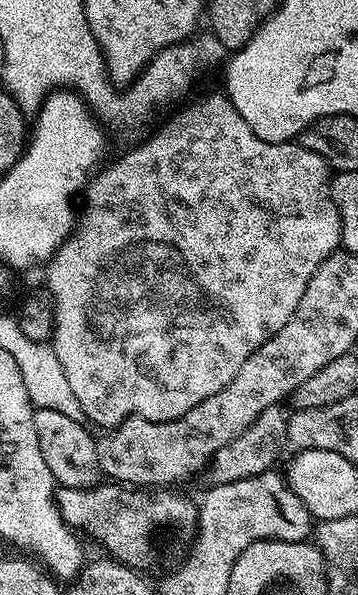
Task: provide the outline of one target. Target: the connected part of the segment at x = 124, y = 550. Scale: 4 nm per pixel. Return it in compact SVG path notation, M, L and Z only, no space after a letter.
M101 483L93 485L91 489L65 489L57 488L54 496L56 506L60 508L60 514L64 521L73 530L81 534L89 533L98 544L104 545L109 558L121 561L126 567L137 571L148 571L156 565L156 533L163 529L169 529L177 533L185 543L191 542L196 536L198 524L198 505L191 501L184 493L175 493L172 487L156 487L149 491L144 487L125 487L120 483Z

